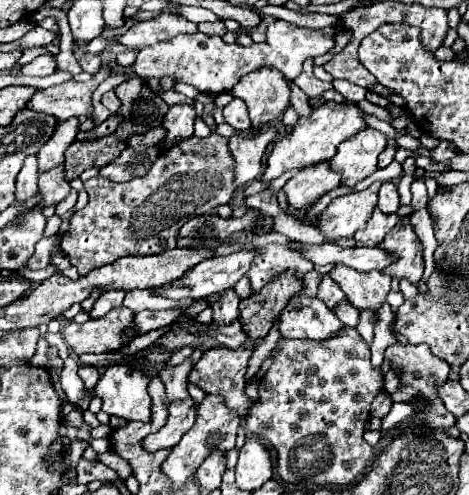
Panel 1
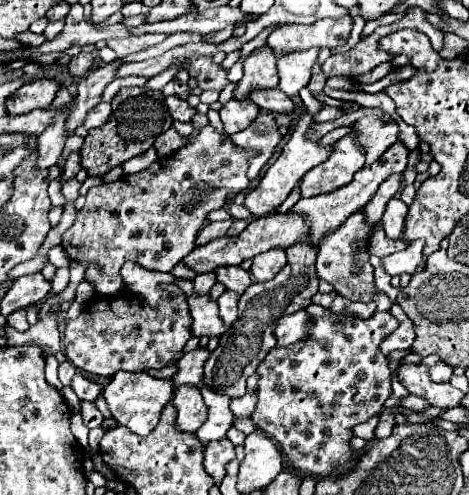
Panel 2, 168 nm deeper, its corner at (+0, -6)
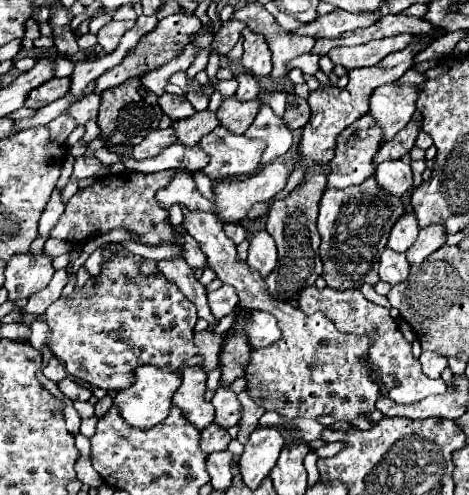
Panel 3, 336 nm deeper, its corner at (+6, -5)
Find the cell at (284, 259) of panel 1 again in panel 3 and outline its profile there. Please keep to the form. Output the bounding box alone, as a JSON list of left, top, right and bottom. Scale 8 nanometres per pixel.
[246,231,278,277]

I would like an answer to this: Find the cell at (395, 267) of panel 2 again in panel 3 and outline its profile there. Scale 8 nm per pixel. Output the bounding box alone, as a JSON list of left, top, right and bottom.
[406,225,446,263]

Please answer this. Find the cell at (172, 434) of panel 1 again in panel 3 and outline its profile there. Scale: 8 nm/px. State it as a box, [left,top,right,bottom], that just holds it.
[172,365,214,431]

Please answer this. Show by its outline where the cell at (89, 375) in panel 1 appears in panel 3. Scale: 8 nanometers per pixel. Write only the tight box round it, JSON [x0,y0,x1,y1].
[58,377,92,401]

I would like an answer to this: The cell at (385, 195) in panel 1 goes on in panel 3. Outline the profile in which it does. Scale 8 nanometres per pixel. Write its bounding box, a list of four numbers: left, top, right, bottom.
[388,213,420,253]

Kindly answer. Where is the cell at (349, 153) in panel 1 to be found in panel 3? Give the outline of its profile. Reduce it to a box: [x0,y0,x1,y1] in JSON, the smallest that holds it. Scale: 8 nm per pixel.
[370,83,418,141]

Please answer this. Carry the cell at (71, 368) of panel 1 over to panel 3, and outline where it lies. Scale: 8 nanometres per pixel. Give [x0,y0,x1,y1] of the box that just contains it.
[42,357,66,383]

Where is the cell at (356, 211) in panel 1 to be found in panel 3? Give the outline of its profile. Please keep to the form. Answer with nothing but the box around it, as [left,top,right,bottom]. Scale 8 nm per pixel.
[376,159,412,197]

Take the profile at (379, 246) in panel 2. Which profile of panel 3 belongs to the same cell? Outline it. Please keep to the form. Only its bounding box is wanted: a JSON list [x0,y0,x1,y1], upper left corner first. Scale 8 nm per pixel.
[380,249,408,285]

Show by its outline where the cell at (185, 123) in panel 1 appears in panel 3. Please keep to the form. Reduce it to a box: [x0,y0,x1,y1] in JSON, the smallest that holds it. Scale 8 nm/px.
[158,93,196,121]

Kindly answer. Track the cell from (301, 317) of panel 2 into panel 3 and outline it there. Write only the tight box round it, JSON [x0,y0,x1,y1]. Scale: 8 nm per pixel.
[244,311,280,349]

